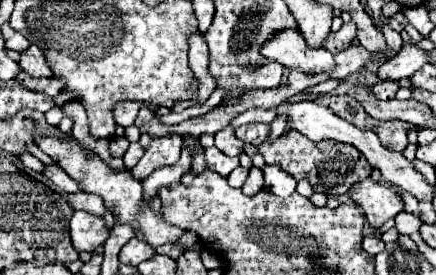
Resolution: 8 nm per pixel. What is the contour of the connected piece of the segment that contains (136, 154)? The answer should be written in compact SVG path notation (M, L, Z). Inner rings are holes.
M131 143L129 149L127 149L127 153L125 153L125 167L133 169L137 165L139 157L143 157L143 153L145 153L145 149L139 143Z

